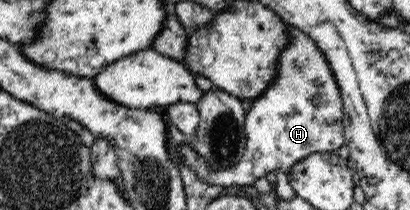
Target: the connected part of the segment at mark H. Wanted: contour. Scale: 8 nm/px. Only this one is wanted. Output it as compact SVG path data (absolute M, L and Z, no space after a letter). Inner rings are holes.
M289 25L290 43L280 53L278 73L271 87L253 101L245 118L245 153L236 166L226 171L212 170L188 143L176 144L198 179L210 185L252 186L259 178L275 170L288 173L314 153L336 152L345 144L343 102L329 63L317 45L305 33Z

